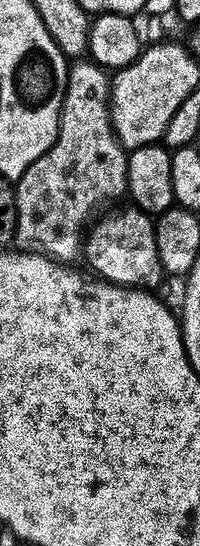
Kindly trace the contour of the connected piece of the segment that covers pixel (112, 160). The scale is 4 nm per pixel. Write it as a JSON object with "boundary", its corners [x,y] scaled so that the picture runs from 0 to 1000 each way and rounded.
{"boundary":[[[390,114],[355,123],[280,260],[200,297],[155,304],[120,326],[80,332],[80,447],[105,460],[180,462],[295,484],[365,485],[365,476],[415,467],[415,425],[495,394],[485,388],[525,374],[635,357],[645,284],[560,231],[555,152],[555,134],[495,117]]]}

